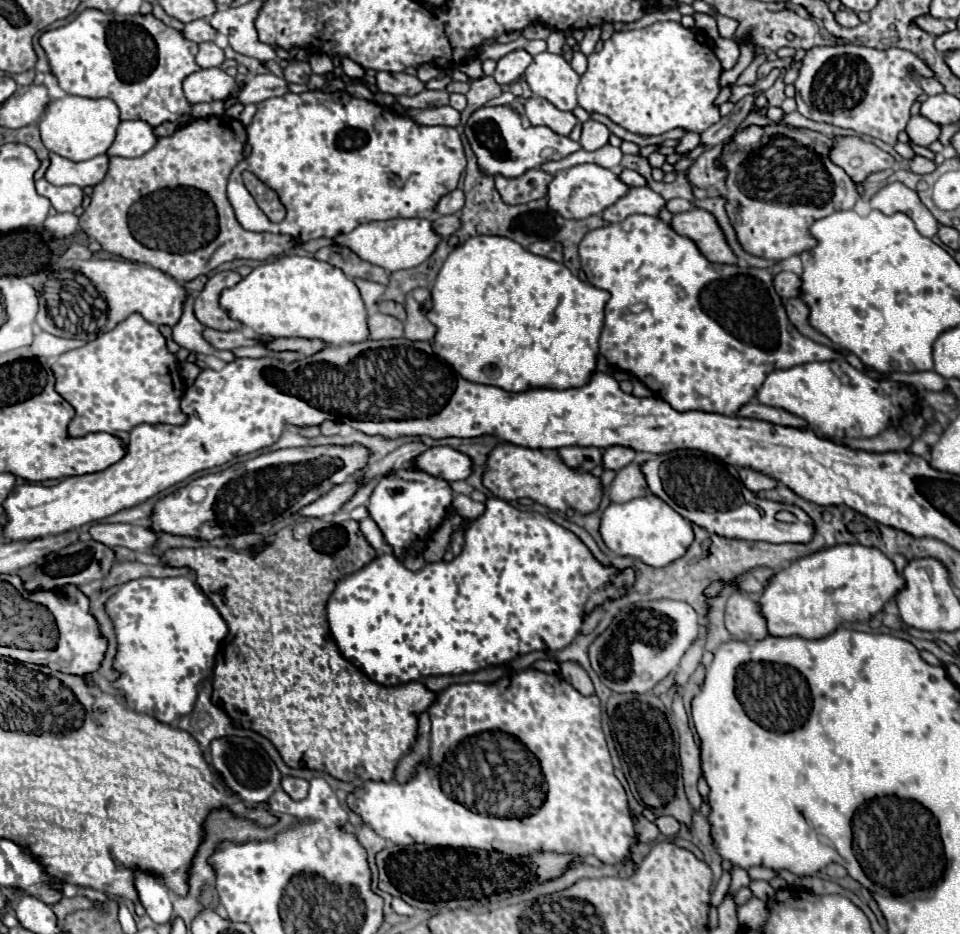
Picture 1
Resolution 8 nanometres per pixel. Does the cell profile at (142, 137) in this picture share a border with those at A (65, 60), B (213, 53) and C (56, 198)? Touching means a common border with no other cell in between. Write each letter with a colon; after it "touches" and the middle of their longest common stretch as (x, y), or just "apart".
A: touches (139, 120)
B: apart
C: apart

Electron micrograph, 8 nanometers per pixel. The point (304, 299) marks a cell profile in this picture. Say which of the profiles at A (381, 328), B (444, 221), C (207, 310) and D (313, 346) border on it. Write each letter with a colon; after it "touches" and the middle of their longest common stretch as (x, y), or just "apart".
A: touches (367, 326)
B: apart
C: touches (223, 308)
D: touches (299, 337)

